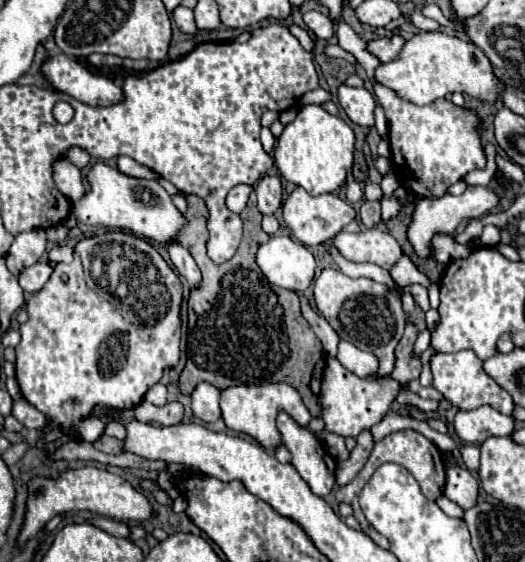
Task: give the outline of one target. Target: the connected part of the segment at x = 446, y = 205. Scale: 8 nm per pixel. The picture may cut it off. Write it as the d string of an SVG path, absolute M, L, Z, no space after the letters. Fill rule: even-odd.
M467 185L465 193L459 197L453 195L445 195L439 199L419 199L419 201L411 201L415 205L413 211L413 221L409 225L409 241L415 247L419 257L429 257L429 243L431 237L437 233L453 233L457 229L457 225L465 219L479 219L483 215L487 215L493 207L497 207L501 201L501 195L493 189L493 187L479 187L479 185Z

